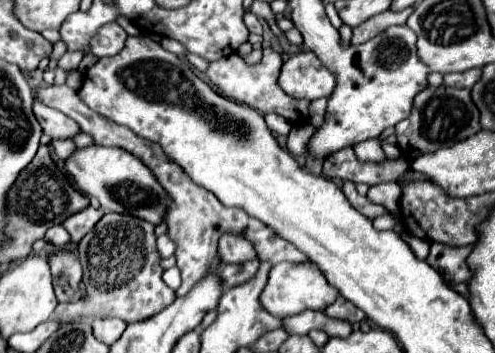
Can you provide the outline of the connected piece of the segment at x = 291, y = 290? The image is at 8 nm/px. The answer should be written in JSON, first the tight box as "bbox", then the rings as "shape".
{"bbox":[261,262,339,316],"shape":[[[281,262],[271,268],[269,272],[269,282],[261,294],[261,304],[267,312],[273,316],[291,316],[299,314],[303,310],[325,310],[329,304],[335,302],[339,296],[337,288],[333,288],[327,278],[321,274],[321,270],[313,262],[301,262],[301,264],[291,264],[291,262]]]}

